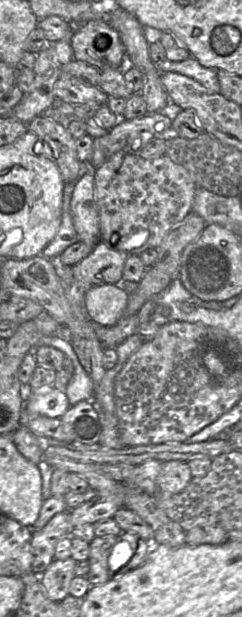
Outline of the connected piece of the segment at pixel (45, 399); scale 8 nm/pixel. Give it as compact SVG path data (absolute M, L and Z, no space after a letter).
M22 384L21 395L25 410L31 414L61 418L70 407L66 393L59 389L32 393L29 384Z

